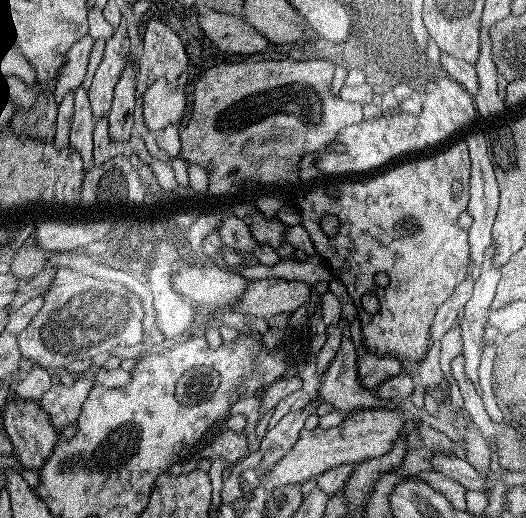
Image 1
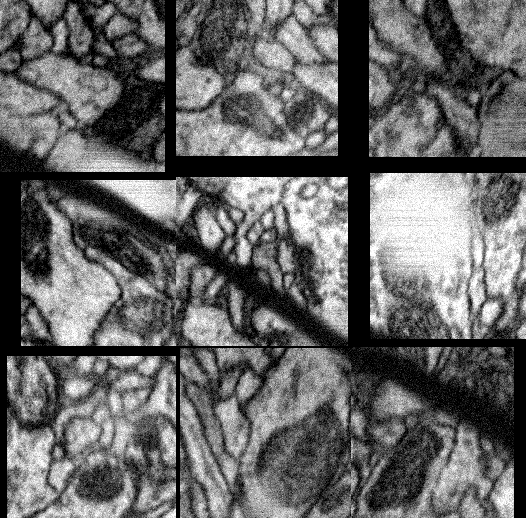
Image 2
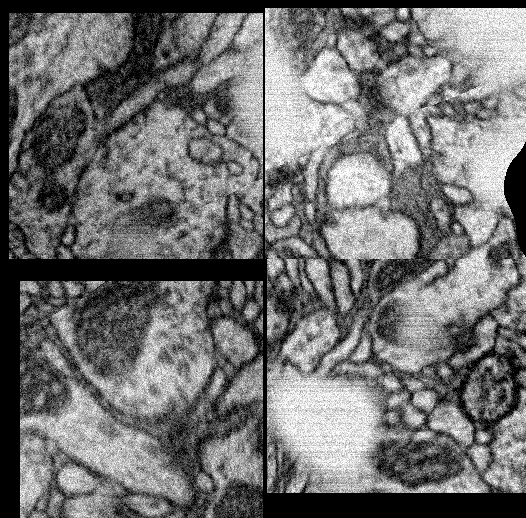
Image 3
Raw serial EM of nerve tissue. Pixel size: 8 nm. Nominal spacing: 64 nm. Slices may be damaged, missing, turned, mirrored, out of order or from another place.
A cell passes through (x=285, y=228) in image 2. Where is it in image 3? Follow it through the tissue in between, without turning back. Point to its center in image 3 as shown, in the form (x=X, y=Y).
(x=233, y=215)

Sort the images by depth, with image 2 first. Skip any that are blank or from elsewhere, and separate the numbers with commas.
2, 3, 1

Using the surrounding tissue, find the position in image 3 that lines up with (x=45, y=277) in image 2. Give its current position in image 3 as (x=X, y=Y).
(x=481, y=296)

